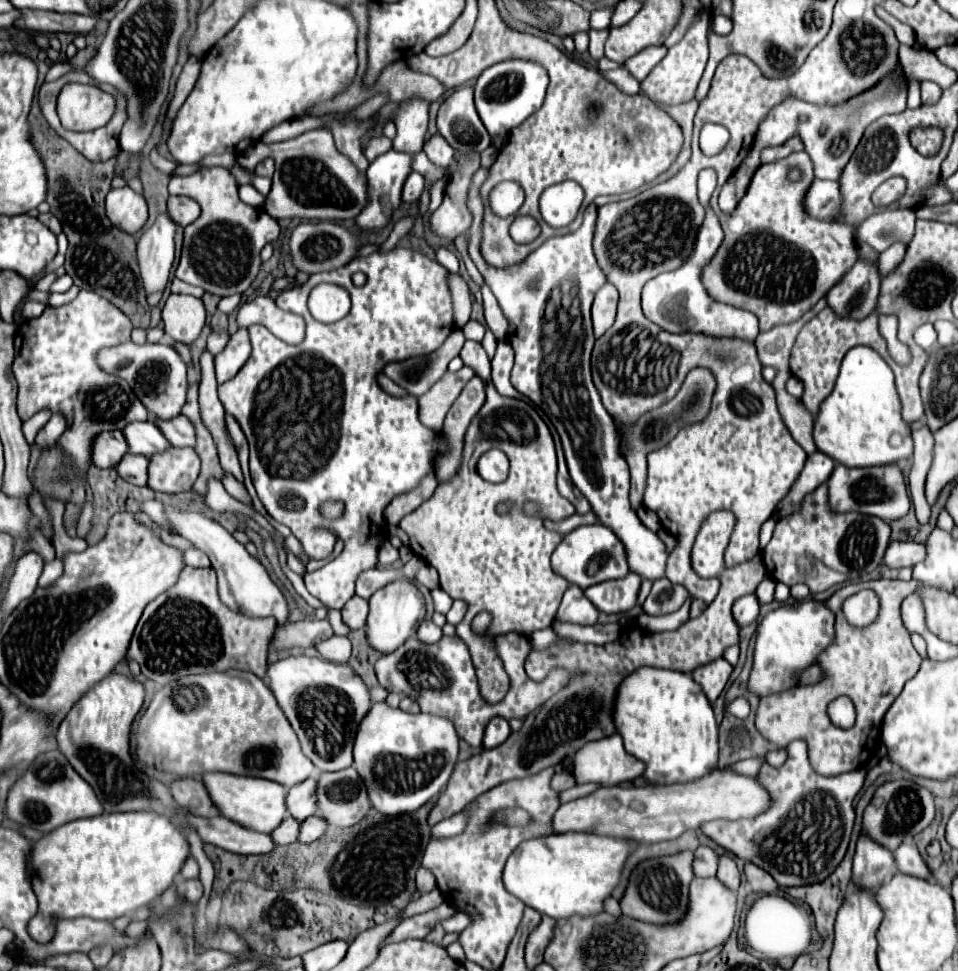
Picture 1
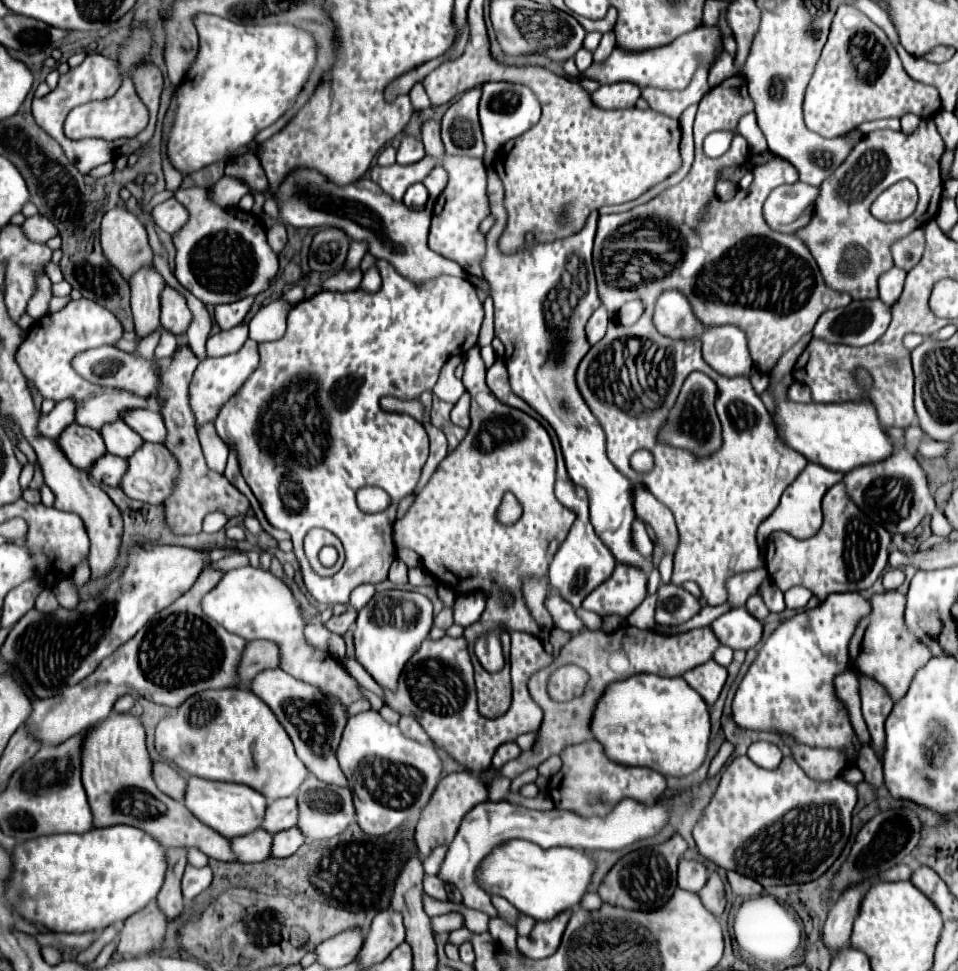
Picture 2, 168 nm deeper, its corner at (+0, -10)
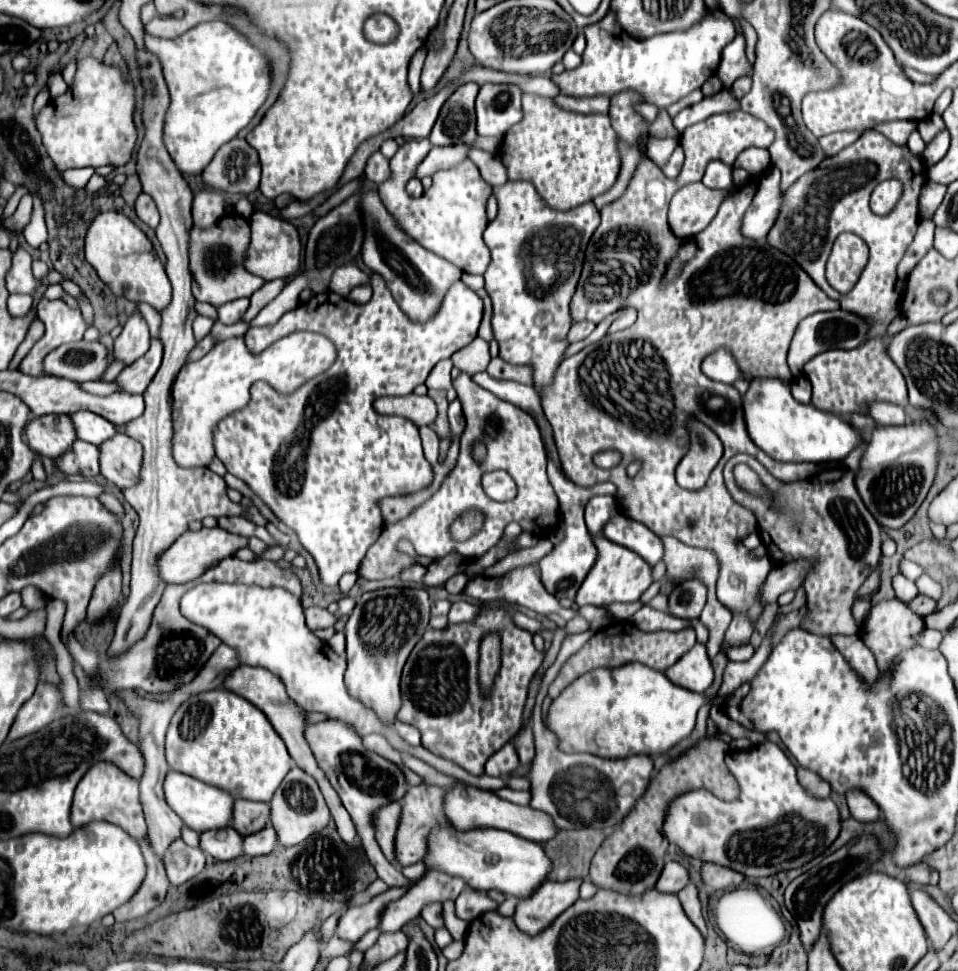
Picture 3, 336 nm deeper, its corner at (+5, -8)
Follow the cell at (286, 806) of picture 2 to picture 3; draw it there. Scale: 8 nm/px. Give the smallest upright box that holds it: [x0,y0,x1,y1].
[232,800,270,834]

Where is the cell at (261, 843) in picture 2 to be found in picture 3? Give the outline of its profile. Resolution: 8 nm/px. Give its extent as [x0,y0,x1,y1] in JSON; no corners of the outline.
[200,826,244,860]

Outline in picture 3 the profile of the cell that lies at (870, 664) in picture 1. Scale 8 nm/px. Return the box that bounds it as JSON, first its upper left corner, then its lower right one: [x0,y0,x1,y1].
[858,598,926,674]

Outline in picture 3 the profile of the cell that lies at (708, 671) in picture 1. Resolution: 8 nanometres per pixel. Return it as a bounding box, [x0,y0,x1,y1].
[666,644,714,694]

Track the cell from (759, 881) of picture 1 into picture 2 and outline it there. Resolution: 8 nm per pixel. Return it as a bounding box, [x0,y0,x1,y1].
[727,872,763,898]

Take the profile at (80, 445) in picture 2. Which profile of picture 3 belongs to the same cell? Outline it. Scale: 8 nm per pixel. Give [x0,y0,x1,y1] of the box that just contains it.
[24,414,78,460]

